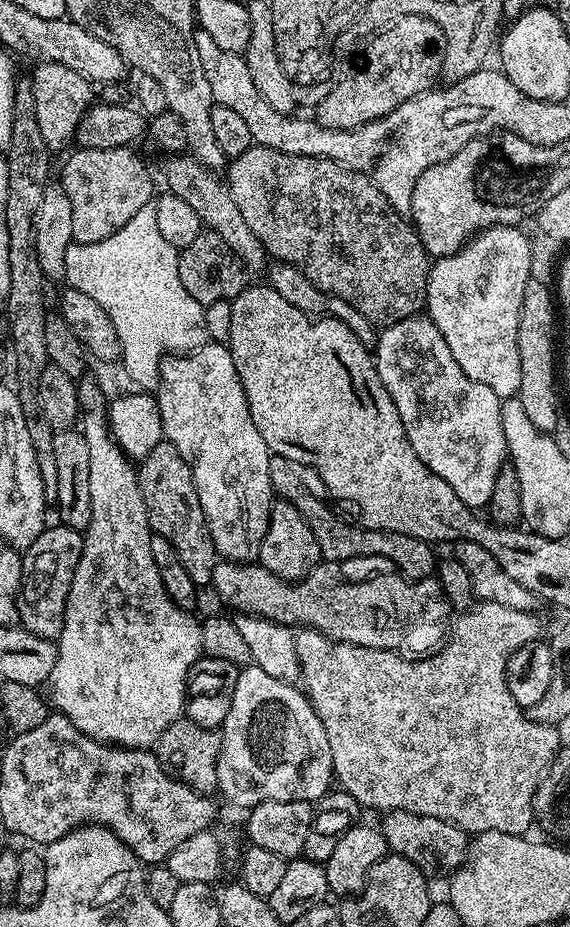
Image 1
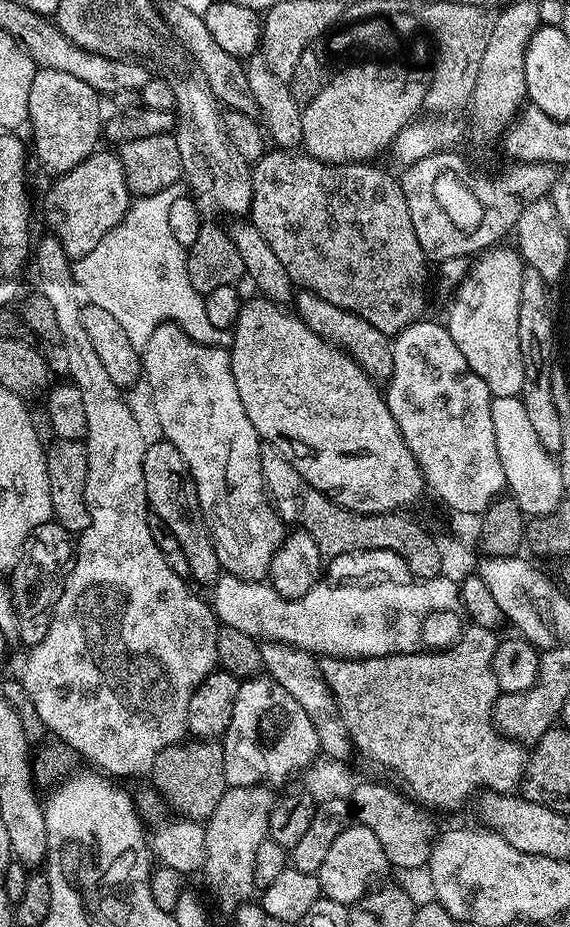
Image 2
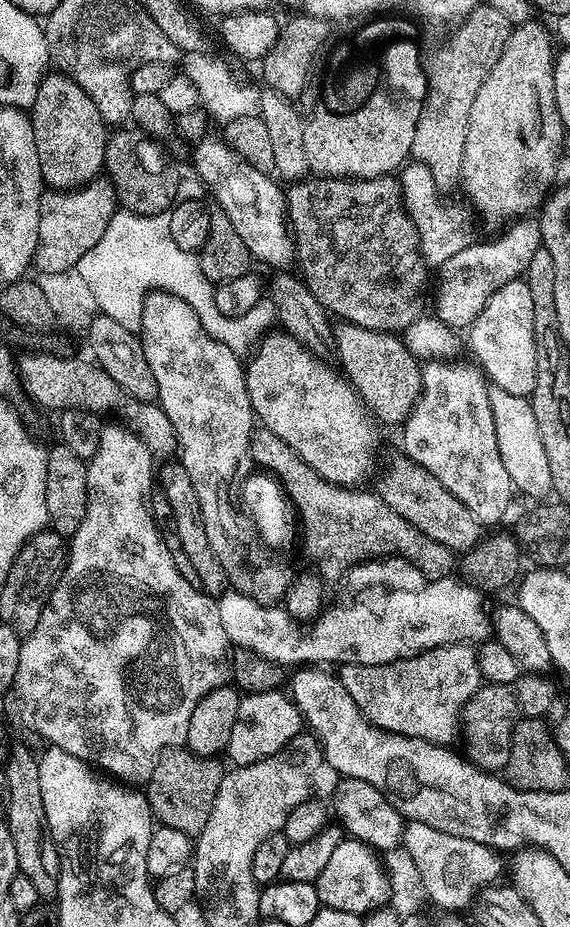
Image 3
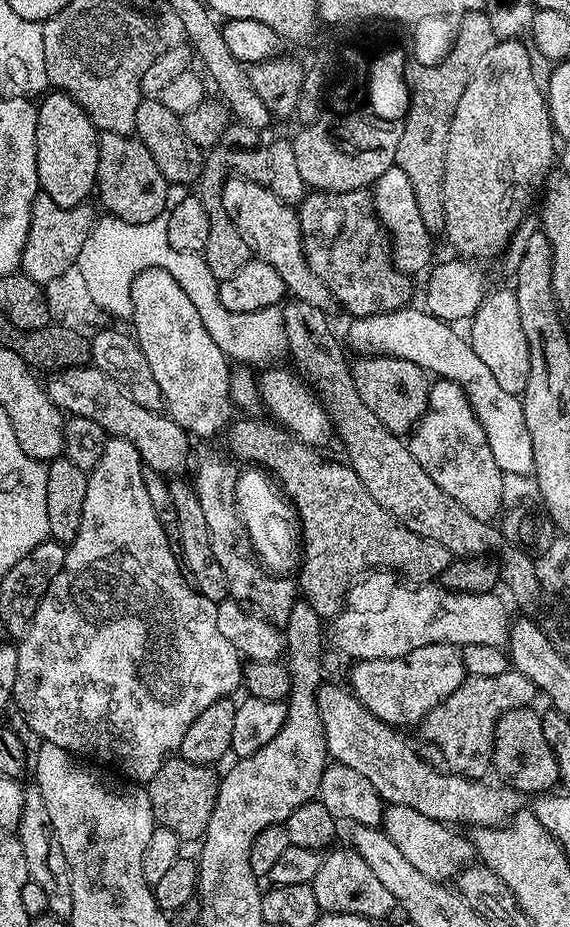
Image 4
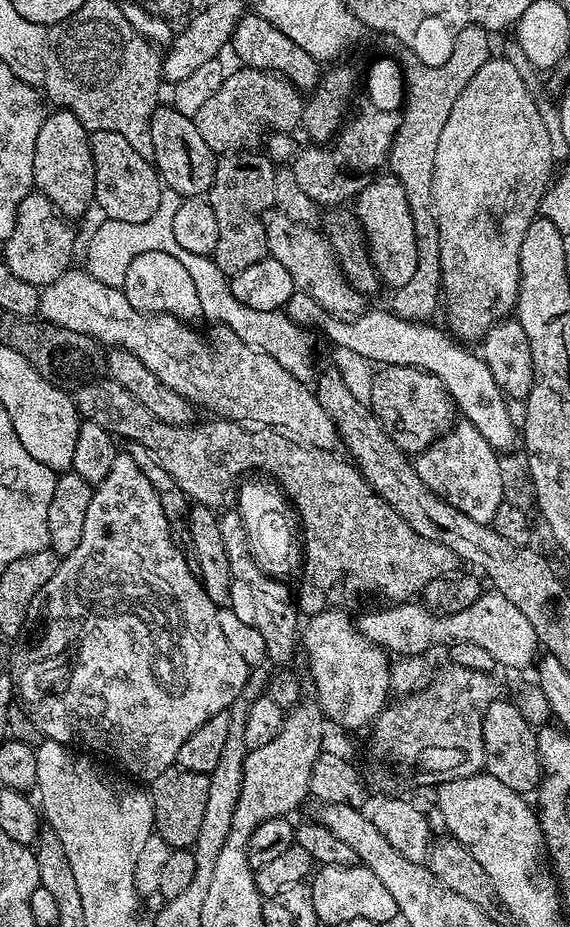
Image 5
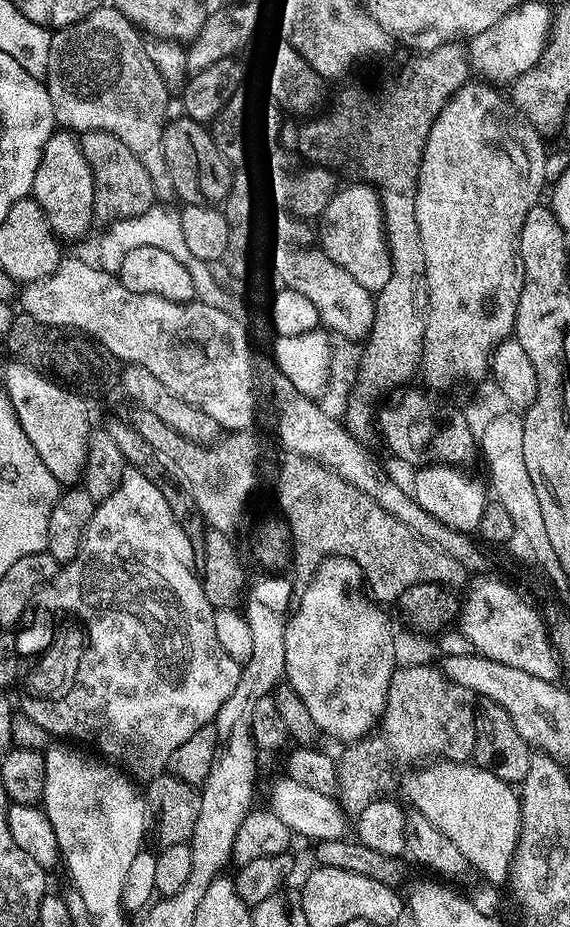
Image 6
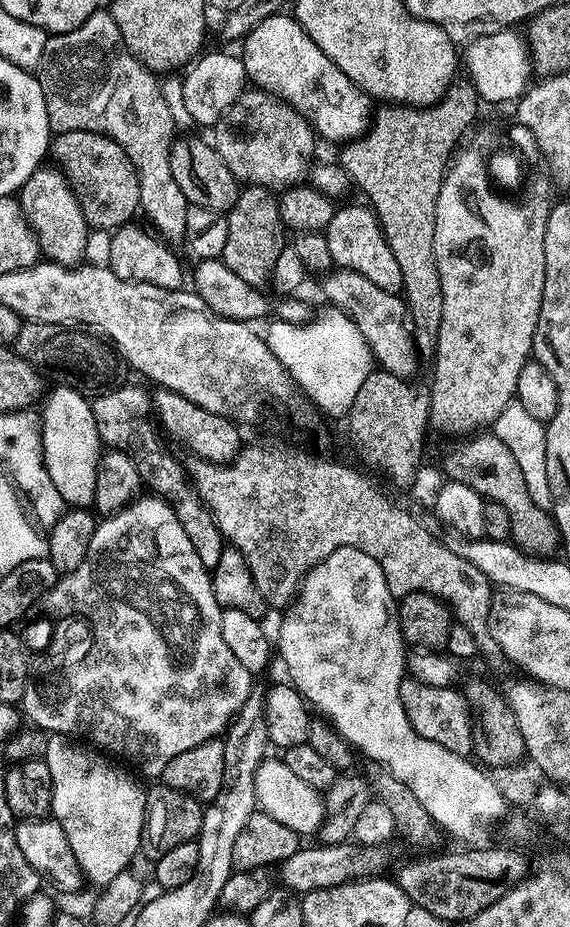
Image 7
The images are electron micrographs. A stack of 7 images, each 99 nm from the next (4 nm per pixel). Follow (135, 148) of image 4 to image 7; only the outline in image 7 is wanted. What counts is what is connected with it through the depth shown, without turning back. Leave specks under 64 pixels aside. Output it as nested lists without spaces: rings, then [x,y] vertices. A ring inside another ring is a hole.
[[[61,132],[50,141],[50,156],[61,175],[68,180],[69,187],[80,204],[89,229],[125,227],[135,212],[141,211],[140,183],[135,166],[130,162],[126,150],[118,146],[109,136],[97,132]]]

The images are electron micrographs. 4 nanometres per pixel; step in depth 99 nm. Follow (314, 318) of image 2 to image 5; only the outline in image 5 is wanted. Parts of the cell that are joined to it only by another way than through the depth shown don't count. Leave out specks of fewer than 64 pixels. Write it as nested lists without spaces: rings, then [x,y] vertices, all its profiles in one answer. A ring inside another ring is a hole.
[[[397,364],[381,367],[377,372],[380,373],[373,378],[367,399],[372,413],[403,452],[425,452],[433,442],[452,431],[458,420],[456,402],[435,374],[425,372],[423,368],[407,368]]]

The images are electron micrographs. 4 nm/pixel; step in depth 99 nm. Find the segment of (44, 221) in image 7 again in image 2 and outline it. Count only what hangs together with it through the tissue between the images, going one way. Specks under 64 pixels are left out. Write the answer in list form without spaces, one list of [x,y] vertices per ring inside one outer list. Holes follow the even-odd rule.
[[[37,67],[36,73],[34,74],[34,82],[30,82],[28,87],[28,124],[30,129],[32,128],[32,144],[30,140],[30,148],[36,151],[36,160],[45,168],[46,171],[52,172],[53,177],[61,176],[64,172],[69,172],[74,170],[74,166],[78,166],[78,162],[82,162],[91,156],[93,152],[97,151],[98,145],[96,144],[102,140],[102,117],[100,118],[100,101],[102,101],[102,96],[99,92],[96,92],[86,82],[82,82],[79,78],[74,78],[71,74],[66,74],[65,71],[54,70],[50,68]]]

